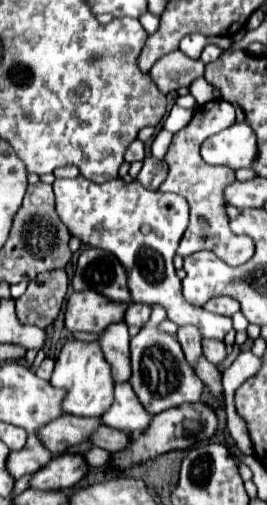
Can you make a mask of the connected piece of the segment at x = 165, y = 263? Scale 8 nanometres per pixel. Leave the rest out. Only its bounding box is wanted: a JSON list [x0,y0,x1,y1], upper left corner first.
[53,176,233,340]

